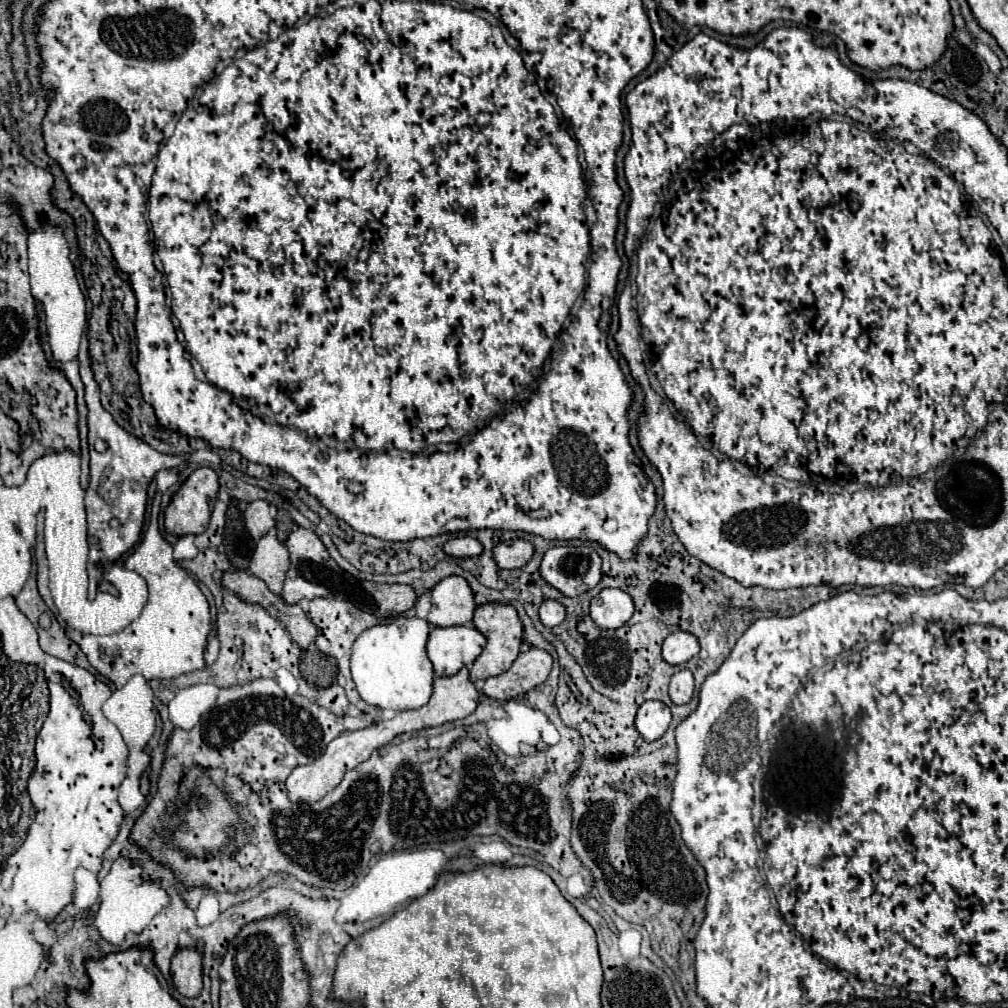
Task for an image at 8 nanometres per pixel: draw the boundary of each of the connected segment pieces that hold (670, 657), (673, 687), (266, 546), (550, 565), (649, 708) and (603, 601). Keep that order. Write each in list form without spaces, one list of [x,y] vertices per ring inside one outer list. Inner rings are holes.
[[[674,632],[662,644],[662,658],[668,664],[684,664],[700,652],[698,638],[690,632]]]
[[[680,670],[670,680],[670,698],[674,704],[690,702],[694,694],[694,674],[690,670]]]
[[[274,534],[260,538],[250,560],[250,572],[264,580],[274,594],[280,594],[288,568],[290,552],[286,544],[282,544]]]
[[[554,546],[544,554],[540,574],[562,594],[576,598],[602,580],[602,558],[592,546]]]
[[[650,700],[638,708],[634,726],[644,736],[644,740],[652,742],[652,740],[658,740],[666,732],[670,720],[672,720],[670,708],[660,700]]]
[[[604,588],[598,596],[592,598],[590,616],[598,628],[614,630],[630,620],[634,614],[634,600],[628,592],[620,588]]]

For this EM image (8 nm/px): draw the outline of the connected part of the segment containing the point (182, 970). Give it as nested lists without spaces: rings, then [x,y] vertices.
[[[180,948],[172,958],[172,980],[184,996],[198,996],[202,990],[202,952]]]

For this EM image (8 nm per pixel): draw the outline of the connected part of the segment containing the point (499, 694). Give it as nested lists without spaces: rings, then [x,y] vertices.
[[[542,648],[524,650],[510,670],[486,680],[482,692],[492,700],[512,700],[542,684],[552,670],[552,656]]]

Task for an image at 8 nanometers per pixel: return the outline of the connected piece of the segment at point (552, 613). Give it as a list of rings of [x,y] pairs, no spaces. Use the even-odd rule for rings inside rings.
[[[544,600],[542,606],[540,606],[540,620],[544,626],[552,628],[552,626],[558,626],[560,622],[564,622],[566,618],[566,608],[564,604],[560,604],[558,600]]]

